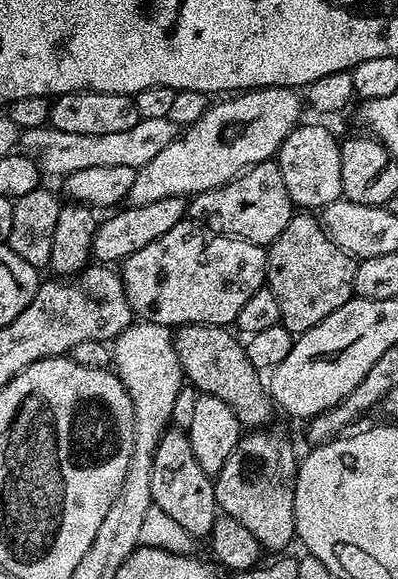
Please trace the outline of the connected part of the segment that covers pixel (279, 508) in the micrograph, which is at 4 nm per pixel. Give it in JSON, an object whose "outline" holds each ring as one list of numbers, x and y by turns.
{"outline":[[259,429,254,433,247,433,240,438,239,447,231,455,214,480,215,499,219,503,219,510,222,514,232,515,253,537,257,537,260,548,275,553,286,552,287,546,296,542,295,534,295,478,299,472,300,460,295,459,295,451,287,439,279,435,270,435,267,429]]}

